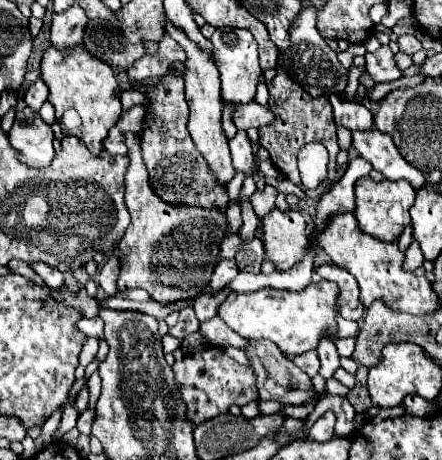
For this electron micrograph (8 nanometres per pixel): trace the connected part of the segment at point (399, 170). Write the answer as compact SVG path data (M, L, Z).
M376 128L366 132L352 132L352 144L356 152L366 158L374 170L388 180L408 180L416 190L426 186L426 174L408 164L392 142L392 136Z

